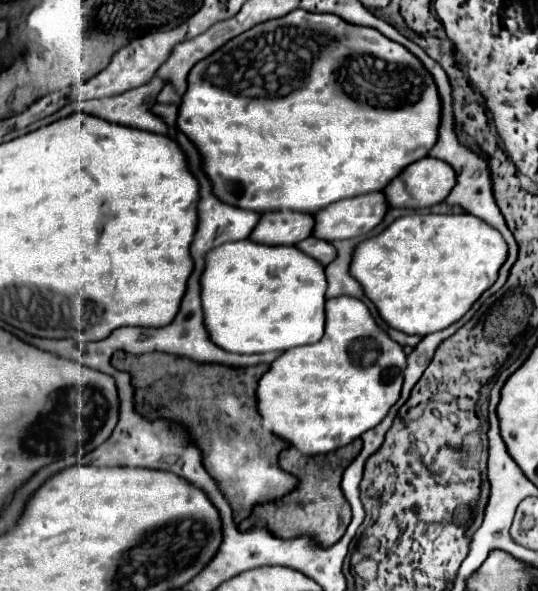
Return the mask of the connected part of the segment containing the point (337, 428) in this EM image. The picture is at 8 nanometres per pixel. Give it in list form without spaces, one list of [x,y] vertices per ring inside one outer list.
[[[334,297],[326,301],[326,331],[318,343],[292,347],[284,351],[270,371],[258,383],[258,413],[264,419],[264,427],[290,441],[304,455],[318,455],[336,451],[356,437],[376,427],[390,407],[400,399],[402,371],[406,365],[404,347],[388,337],[388,333],[376,323],[368,307],[356,297]]]

